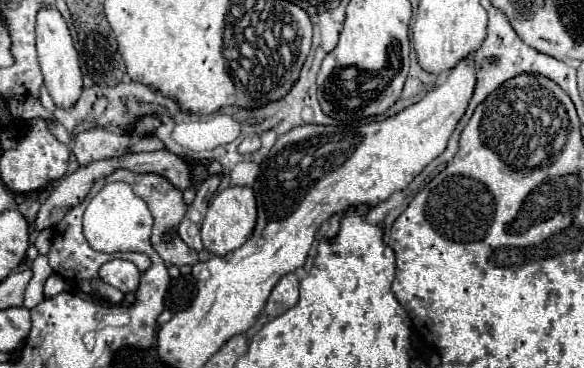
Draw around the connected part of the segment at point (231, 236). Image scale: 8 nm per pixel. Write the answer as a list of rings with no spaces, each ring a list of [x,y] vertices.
[[[227,187],[223,189],[211,203],[201,227],[201,239],[203,245],[209,253],[213,255],[227,255],[229,251],[241,247],[253,233],[257,221],[257,205],[255,205],[255,195],[251,187]]]

